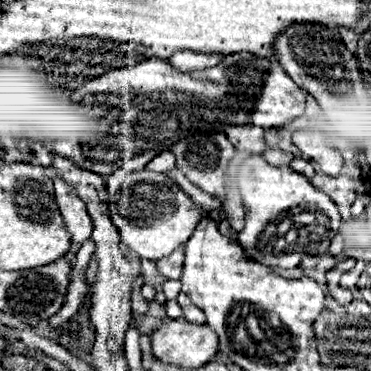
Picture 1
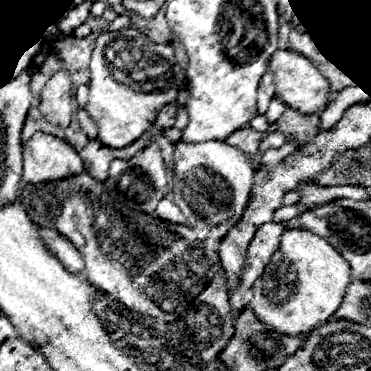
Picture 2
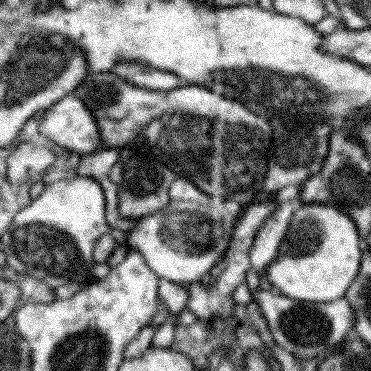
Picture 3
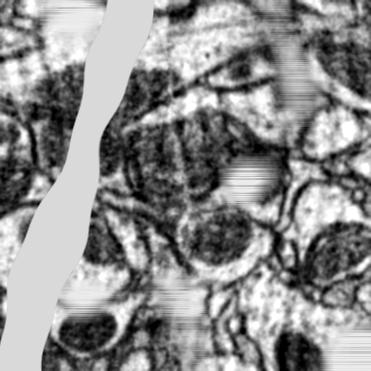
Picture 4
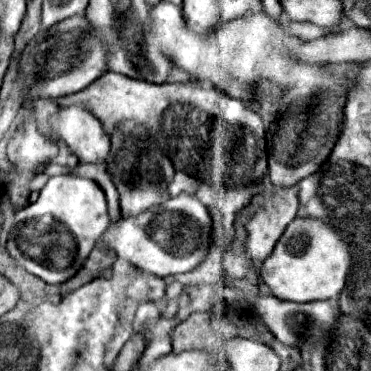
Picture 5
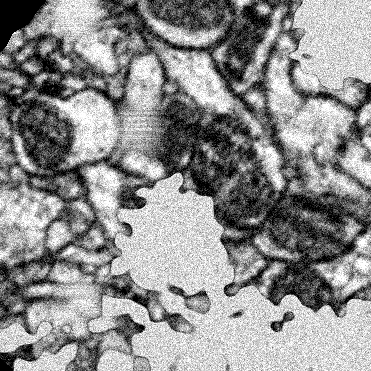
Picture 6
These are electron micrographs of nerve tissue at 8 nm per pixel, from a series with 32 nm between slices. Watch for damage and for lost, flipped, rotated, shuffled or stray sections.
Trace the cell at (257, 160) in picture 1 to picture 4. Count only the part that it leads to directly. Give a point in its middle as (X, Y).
(322, 224)

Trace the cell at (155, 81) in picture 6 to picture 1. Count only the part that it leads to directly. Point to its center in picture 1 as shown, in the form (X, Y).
(280, 101)

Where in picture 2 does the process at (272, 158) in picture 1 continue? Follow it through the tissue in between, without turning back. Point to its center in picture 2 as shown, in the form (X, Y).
(90, 128)

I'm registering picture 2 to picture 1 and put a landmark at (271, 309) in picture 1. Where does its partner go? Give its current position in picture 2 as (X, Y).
(214, 33)

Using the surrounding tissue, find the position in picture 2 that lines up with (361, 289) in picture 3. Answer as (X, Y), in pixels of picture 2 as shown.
(355, 296)

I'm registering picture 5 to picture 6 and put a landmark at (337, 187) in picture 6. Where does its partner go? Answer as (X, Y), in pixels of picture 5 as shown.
(298, 84)

